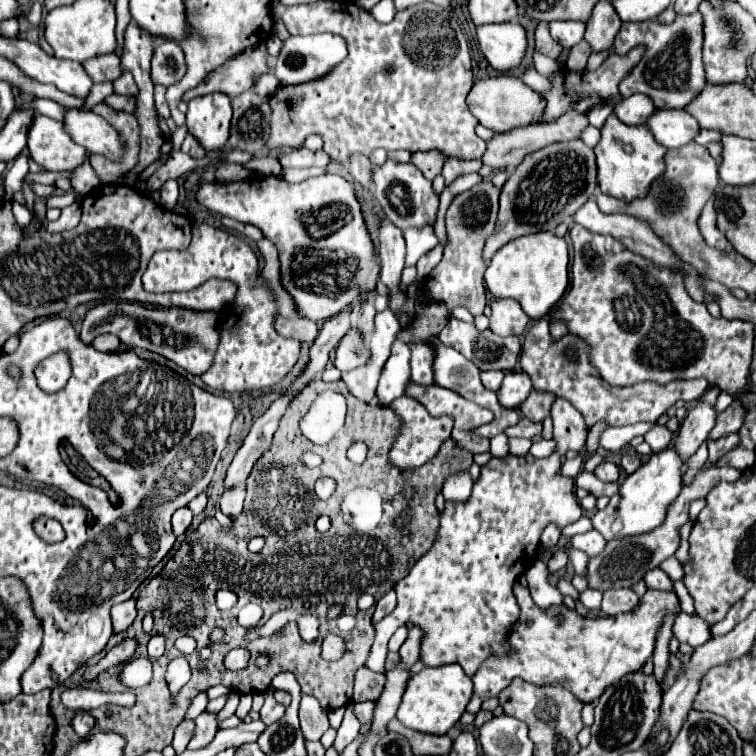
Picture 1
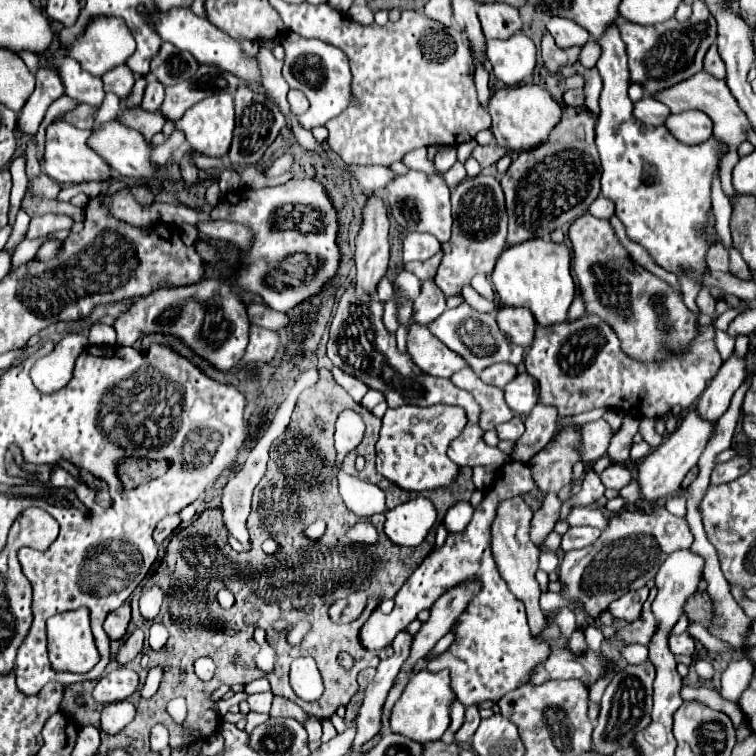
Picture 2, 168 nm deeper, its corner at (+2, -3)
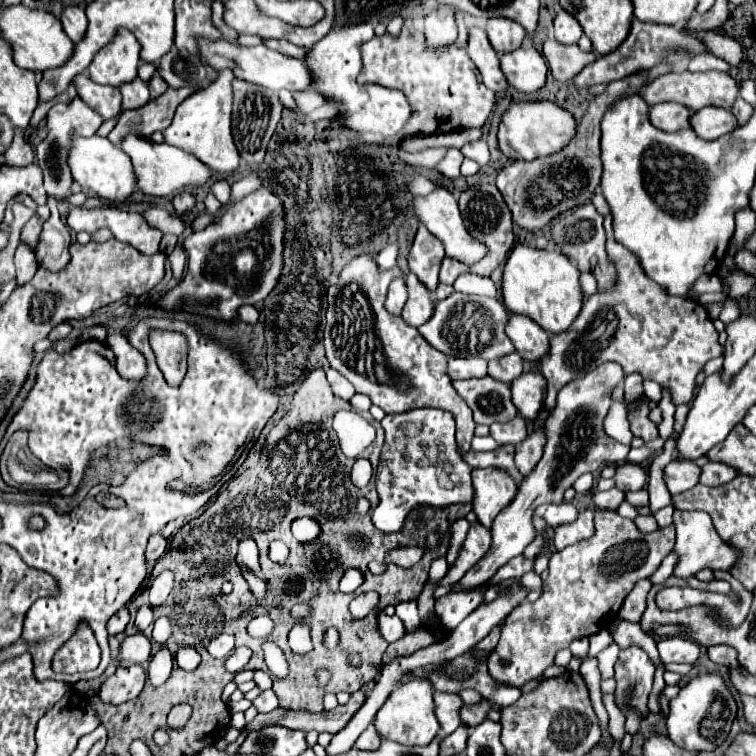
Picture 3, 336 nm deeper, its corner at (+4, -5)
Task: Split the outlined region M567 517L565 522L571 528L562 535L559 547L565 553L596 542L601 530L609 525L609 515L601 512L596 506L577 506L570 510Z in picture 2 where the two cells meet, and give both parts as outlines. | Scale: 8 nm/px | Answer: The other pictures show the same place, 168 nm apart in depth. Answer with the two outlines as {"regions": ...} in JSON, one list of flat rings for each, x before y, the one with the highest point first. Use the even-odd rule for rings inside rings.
{"regions":[[[577,506,570,510,565,522,570,527,592,526,599,528,600,531,609,525,609,515,604,514,596,506]],[[577,526,571,527,562,535,562,543,560,544,563,552,569,552,570,550,577,550,579,548,585,548,593,542,598,540,601,535,599,528,592,526]]]}

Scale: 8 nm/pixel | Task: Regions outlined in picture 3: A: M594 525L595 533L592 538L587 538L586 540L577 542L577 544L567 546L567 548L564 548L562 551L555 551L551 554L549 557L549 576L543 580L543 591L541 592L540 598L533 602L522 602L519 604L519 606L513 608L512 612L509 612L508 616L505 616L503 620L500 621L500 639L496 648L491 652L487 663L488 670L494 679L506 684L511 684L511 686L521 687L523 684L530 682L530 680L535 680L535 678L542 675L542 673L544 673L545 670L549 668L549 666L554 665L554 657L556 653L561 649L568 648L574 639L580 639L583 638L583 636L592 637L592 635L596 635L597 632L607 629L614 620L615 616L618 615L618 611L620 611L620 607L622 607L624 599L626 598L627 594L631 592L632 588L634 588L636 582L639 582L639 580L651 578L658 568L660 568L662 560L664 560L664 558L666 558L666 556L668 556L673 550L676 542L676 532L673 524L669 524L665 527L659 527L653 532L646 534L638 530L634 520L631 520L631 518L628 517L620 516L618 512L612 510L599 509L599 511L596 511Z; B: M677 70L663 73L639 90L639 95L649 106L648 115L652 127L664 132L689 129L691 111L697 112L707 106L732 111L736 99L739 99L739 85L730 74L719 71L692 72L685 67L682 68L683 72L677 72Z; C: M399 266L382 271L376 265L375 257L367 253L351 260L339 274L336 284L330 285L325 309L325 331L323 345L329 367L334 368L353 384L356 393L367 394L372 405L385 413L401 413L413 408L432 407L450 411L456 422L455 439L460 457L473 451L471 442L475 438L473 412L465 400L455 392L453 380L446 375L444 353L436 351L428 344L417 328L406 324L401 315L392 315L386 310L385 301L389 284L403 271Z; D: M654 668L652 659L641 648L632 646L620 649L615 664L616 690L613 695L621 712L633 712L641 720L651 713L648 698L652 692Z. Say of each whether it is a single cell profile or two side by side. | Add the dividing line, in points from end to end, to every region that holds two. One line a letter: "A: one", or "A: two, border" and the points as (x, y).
A: one
B: two, border (649, 107), (662, 101), (675, 101), (691, 110)
C: one
D: one

